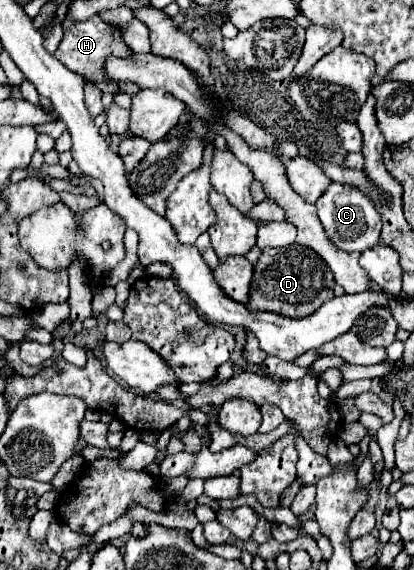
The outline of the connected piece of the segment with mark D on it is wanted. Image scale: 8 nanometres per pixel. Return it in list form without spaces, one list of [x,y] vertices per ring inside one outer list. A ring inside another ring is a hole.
[[[290,244],[282,248],[264,248],[254,266],[250,288],[250,308],[276,312],[290,318],[304,318],[320,308],[322,302],[334,298],[334,278],[326,262],[306,246]]]

